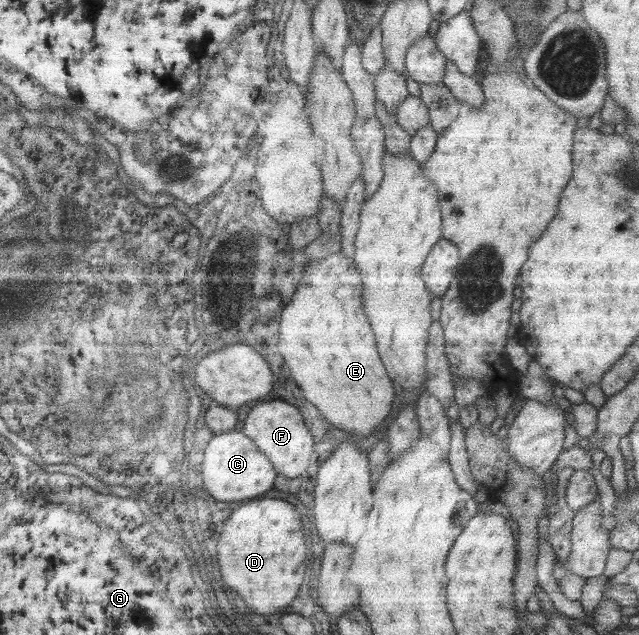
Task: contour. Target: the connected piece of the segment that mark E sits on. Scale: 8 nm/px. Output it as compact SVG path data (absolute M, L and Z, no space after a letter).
M340 251L307 263L297 281L294 294L278 318L278 354L288 366L288 374L298 384L302 396L336 428L358 436L370 434L388 414L394 396L390 380L378 360L372 332L362 309L362 284L354 261Z

